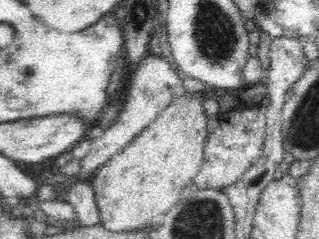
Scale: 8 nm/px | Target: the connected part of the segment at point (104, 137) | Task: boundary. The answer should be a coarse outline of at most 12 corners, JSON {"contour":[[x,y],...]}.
{"contour":[[150,55],[131,76],[114,124],[91,141],[75,181],[138,136],[173,98],[195,95],[166,59]]}

